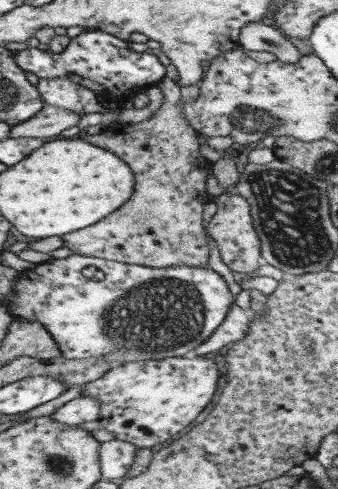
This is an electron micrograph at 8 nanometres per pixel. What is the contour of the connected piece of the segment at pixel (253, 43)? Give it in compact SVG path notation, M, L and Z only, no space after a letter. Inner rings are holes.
M249 23L239 29L237 39L245 51L272 53L284 64L293 64L299 59L299 51L293 42L281 36L279 30L263 23Z

